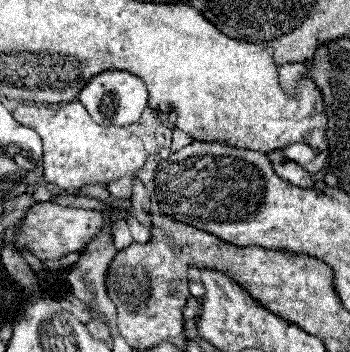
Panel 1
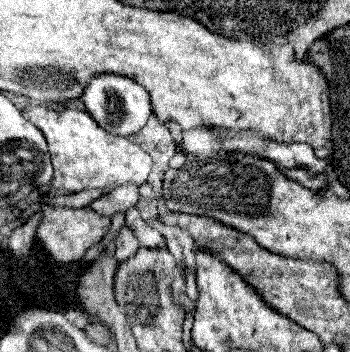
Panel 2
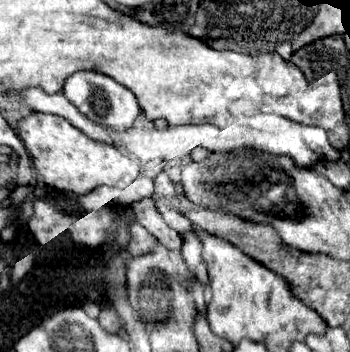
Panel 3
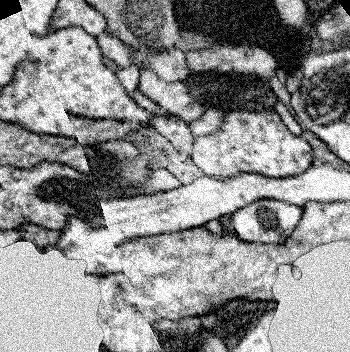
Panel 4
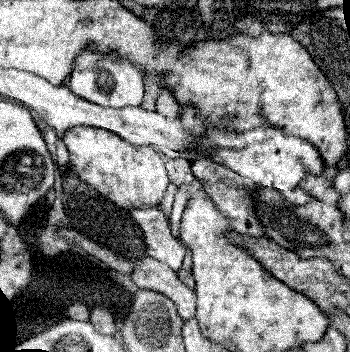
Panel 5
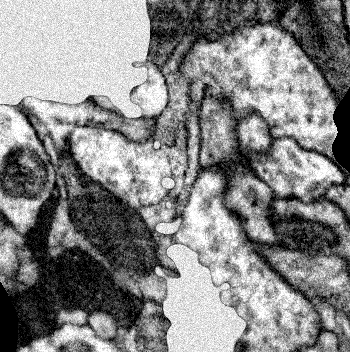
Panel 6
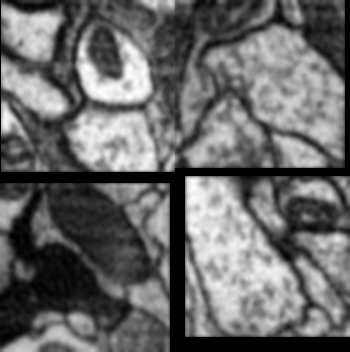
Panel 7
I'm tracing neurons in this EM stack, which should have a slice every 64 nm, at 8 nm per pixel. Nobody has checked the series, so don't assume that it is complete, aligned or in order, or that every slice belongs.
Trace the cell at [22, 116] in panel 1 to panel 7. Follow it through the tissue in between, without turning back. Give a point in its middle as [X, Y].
[118, 147]

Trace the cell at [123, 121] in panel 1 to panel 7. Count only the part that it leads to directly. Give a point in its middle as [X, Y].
[112, 70]

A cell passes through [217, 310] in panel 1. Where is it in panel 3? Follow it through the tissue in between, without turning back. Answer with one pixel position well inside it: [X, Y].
[246, 302]

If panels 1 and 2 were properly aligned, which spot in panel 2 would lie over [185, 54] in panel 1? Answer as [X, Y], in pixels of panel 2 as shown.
[177, 58]

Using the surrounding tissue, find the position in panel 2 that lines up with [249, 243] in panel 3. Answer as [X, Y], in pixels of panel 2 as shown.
[229, 244]

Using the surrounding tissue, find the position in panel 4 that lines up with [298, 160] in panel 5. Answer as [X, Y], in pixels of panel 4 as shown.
[69, 251]

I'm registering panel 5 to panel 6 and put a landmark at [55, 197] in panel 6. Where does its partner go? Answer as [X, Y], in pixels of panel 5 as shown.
[51, 193]

